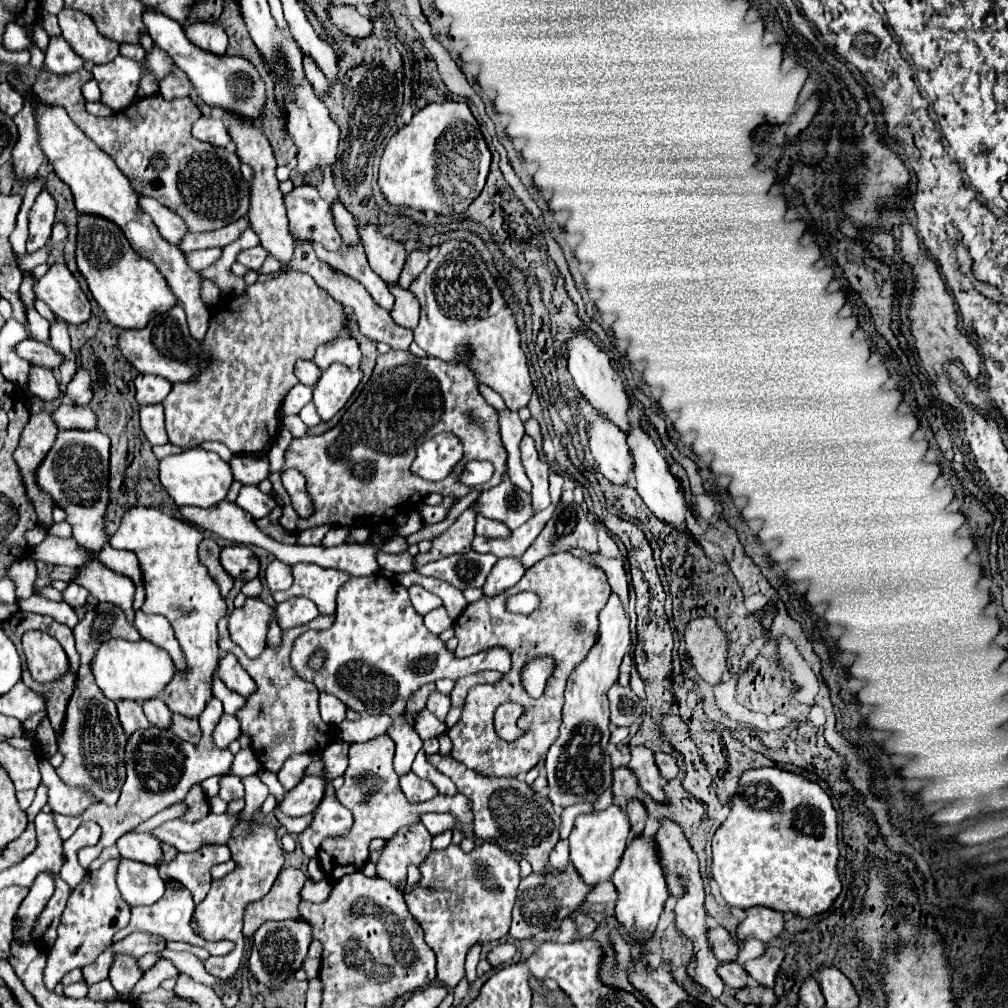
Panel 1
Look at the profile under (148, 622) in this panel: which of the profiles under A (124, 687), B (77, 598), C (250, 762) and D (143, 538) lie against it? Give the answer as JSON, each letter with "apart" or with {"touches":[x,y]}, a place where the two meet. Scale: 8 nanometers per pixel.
{"A":{"touches":[162,650]},"B":"apart","C":"apart","D":{"touches":[175,637]}}

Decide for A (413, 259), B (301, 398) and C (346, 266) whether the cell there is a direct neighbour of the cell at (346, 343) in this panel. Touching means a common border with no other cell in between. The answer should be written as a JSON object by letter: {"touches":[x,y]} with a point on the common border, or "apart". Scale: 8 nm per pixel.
{"A":"apart","B":"apart","C":"apart"}

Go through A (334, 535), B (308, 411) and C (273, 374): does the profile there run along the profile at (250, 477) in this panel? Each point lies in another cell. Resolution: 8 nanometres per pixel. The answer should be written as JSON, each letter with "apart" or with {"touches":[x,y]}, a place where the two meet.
{"A":"apart","B":"apart","C":{"touches":[251,453]}}

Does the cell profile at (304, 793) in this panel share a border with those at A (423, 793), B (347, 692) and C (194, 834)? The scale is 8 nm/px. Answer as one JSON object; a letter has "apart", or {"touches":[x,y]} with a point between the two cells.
{"A":"apart","B":"apart","C":"apart"}

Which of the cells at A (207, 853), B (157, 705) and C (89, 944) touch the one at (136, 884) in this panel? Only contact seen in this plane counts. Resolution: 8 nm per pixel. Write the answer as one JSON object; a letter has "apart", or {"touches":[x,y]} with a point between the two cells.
{"A":{"touches":[159,875]},"B":"apart","C":{"touches":[117,885]}}

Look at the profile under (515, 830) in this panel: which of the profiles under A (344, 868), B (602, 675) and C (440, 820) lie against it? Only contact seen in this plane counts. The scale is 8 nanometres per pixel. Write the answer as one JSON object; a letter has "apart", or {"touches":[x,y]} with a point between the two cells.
{"A":{"touches":[463,795]},"B":{"touches":[552,803]},"C":"apart"}

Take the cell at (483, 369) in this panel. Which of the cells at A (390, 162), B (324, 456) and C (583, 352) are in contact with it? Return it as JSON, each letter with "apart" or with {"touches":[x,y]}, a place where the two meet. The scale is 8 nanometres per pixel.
{"A":"apart","B":{"touches":[457,362]},"C":"apart"}

